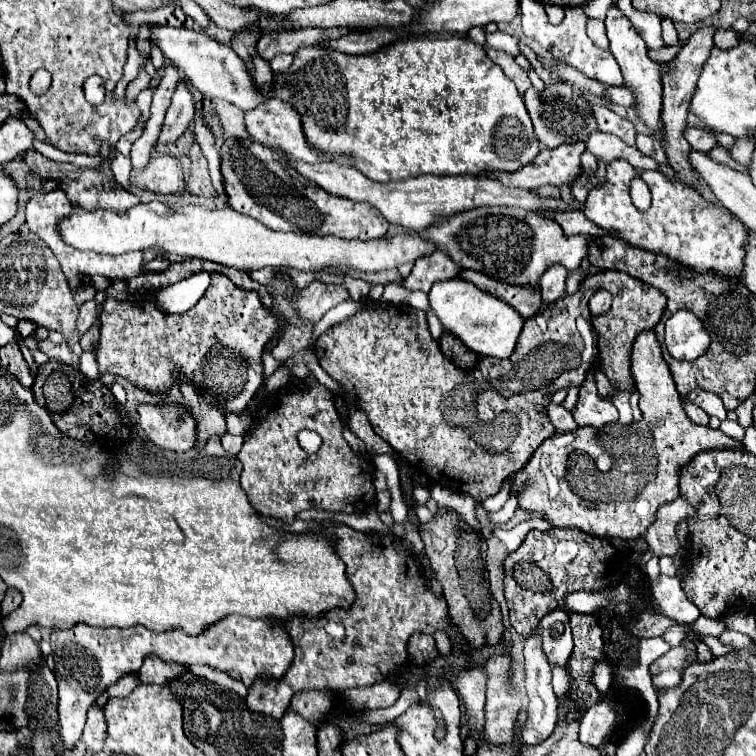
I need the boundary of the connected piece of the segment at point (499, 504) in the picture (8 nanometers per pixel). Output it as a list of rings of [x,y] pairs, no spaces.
[[[505,479],[502,483],[501,489],[498,494],[491,496],[483,501],[483,504],[488,504],[487,507],[490,507],[490,512],[495,512],[500,510],[509,498],[510,492],[510,480]]]

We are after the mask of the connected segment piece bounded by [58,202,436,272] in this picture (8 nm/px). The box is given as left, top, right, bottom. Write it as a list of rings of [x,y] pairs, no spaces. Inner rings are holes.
[[[162,202],[138,204],[126,212],[114,210],[74,210],[58,222],[62,240],[78,250],[98,254],[126,254],[152,250],[162,258],[204,258],[226,268],[260,270],[264,266],[288,266],[302,272],[312,272],[324,266],[356,268],[356,270],[386,270],[436,250],[432,242],[412,234],[394,234],[390,240],[342,240],[336,236],[312,236],[298,232],[276,232],[262,226],[258,220],[234,212],[232,208],[208,210],[202,206],[168,208]]]

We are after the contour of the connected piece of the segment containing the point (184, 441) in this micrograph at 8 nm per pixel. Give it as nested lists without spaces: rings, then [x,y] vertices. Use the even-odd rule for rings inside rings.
[[[140,404],[138,414],[138,426],[158,448],[172,452],[186,452],[192,448],[196,440],[196,420],[188,408],[176,404]]]

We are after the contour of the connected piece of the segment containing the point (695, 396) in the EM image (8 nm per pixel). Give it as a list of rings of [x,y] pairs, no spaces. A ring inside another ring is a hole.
[[[696,388],[692,390],[688,396],[686,396],[690,402],[698,404],[708,416],[716,416],[720,420],[726,420],[726,408],[722,404],[722,398],[718,394],[712,394],[712,392],[706,392],[702,388]]]

